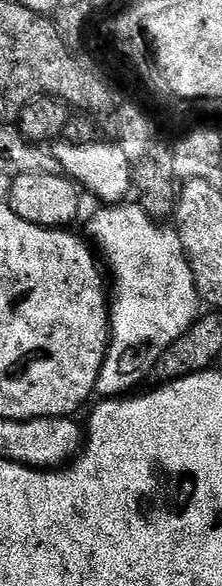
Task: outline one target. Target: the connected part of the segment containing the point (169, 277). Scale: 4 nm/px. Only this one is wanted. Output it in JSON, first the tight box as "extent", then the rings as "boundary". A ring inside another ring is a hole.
{"extent":[86,203,201,399],"boundary":[[[138,203],[104,204],[92,215],[87,233],[86,236],[101,254],[109,273],[111,268],[111,273],[115,276],[113,296],[109,301],[111,343],[107,347],[107,358],[101,367],[101,375],[95,384],[95,393],[100,398],[110,399],[130,394],[134,385],[139,385],[146,377],[152,376],[157,359],[161,359],[163,352],[177,343],[177,339],[181,339],[181,335],[185,335],[185,331],[189,331],[191,324],[200,316],[201,298],[178,232],[155,221]]]}

